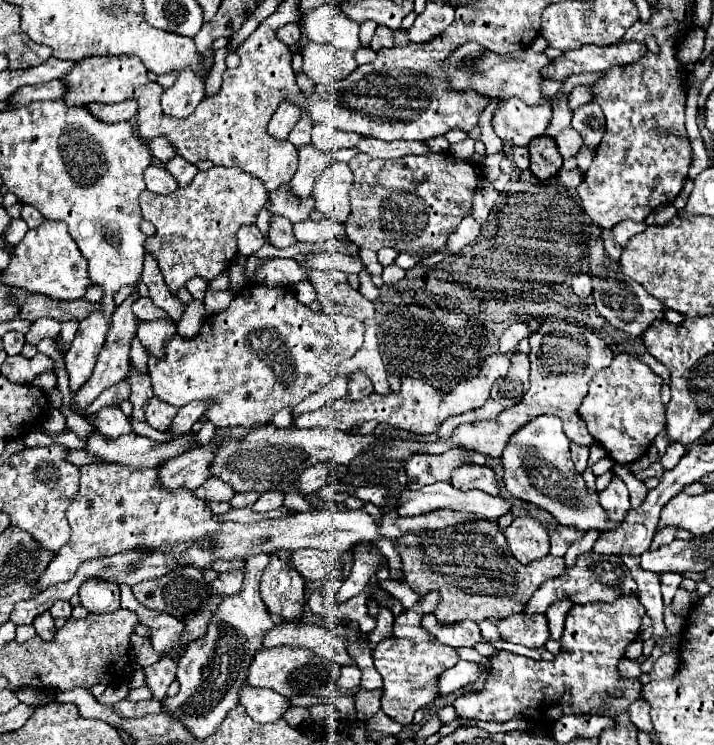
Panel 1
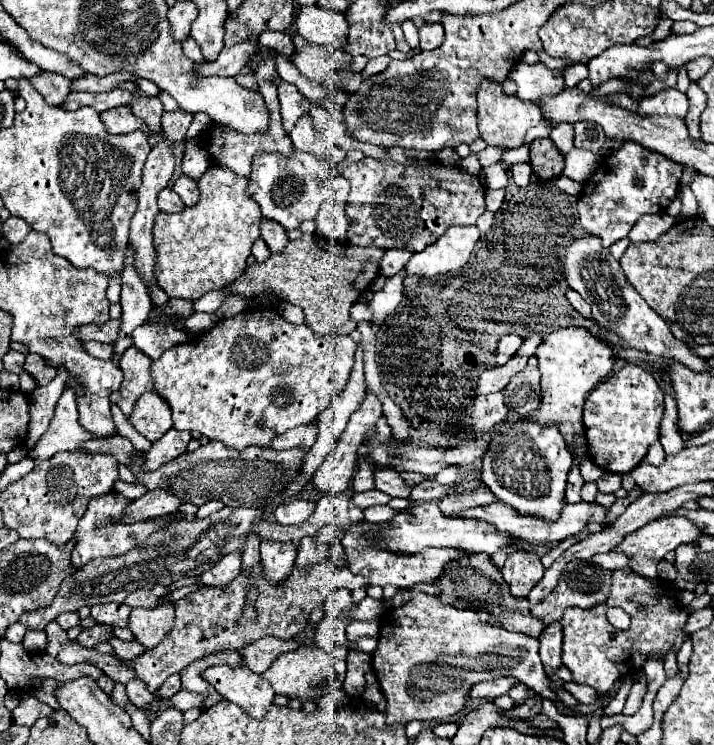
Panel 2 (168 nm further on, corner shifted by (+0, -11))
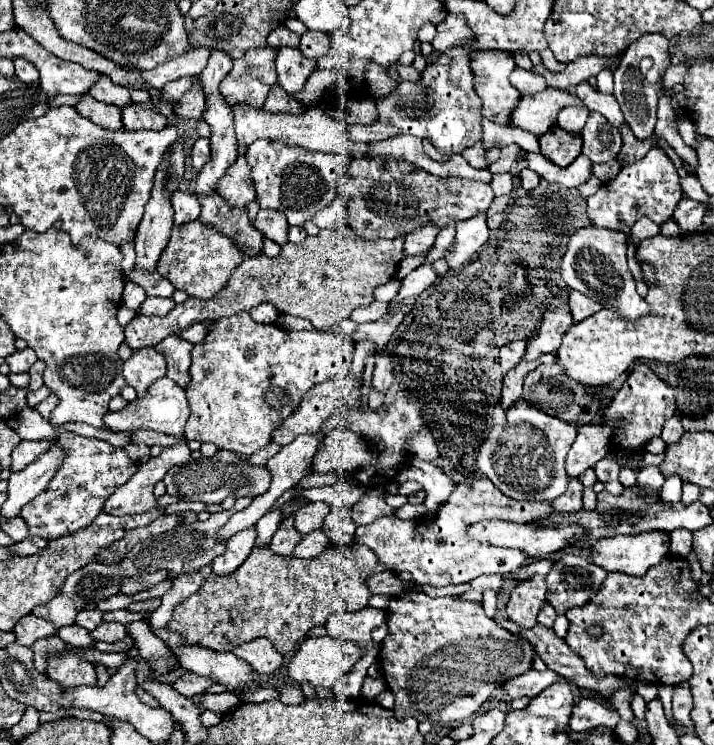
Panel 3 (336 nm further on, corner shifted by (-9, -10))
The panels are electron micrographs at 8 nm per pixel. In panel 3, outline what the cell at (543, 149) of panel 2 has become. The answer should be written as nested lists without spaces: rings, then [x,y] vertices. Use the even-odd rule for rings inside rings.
[[[553,126],[553,130],[539,136],[541,154],[549,158],[553,164],[567,168],[581,152],[581,138],[573,134],[565,134],[559,126]]]

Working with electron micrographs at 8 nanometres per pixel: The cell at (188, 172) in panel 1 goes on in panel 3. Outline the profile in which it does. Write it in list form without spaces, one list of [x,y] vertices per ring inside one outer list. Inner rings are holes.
[[[195,194],[199,204],[201,204],[201,222],[211,222],[215,224],[217,230],[233,238],[241,248],[249,248],[249,254],[255,256],[263,248],[263,236],[257,228],[249,224],[247,212],[245,210],[231,210],[225,206],[225,200],[219,194]]]

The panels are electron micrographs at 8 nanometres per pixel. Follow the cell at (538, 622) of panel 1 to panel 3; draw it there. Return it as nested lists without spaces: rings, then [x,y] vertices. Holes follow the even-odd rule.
[[[425,592],[393,596],[387,608],[387,626],[389,634],[381,644],[383,656],[379,658],[383,660],[381,668],[387,686],[395,694],[393,712],[399,720],[413,716],[419,722],[429,720],[437,724],[451,724],[473,718],[483,704],[485,692],[491,692],[493,686],[501,686],[509,678],[525,674],[533,668],[533,644],[501,628],[483,612],[479,602],[461,602],[449,596],[431,598]]]

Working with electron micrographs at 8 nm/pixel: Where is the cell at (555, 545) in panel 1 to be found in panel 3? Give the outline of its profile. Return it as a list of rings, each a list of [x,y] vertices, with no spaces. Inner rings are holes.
[[[541,558],[541,560],[535,560],[535,562],[531,562],[525,570],[517,572],[517,574],[515,574],[515,578],[517,578],[517,580],[525,580],[525,578],[531,578],[533,574],[547,576],[547,574],[549,574],[549,568],[551,568],[553,564],[555,564],[555,560],[551,560],[551,558]]]

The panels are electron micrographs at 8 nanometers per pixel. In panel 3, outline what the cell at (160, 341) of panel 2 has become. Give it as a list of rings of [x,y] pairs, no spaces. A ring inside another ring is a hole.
[[[167,336],[161,340],[155,350],[165,356],[167,360],[167,376],[177,382],[179,386],[185,386],[189,382],[189,362],[191,362],[191,348],[193,344],[179,338],[179,336]]]

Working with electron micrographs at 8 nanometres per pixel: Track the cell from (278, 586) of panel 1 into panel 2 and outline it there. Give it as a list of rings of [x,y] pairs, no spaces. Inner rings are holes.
[[[268,539],[268,543],[260,545],[260,559],[262,559],[262,567],[266,571],[266,579],[272,583],[280,583],[284,581],[292,567],[294,567],[294,559],[296,559],[296,551],[298,547],[290,541],[290,543],[272,543],[272,539]]]

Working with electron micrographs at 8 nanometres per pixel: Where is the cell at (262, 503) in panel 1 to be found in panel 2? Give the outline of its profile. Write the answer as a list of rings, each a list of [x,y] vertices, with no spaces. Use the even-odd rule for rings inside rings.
[[[290,501],[290,503],[282,503],[274,511],[274,517],[280,525],[296,525],[296,523],[302,523],[304,519],[308,519],[308,515],[312,515],[314,507],[316,507],[314,501]]]

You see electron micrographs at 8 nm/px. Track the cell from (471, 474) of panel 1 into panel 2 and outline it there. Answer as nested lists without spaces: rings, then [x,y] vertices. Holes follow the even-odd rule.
[[[422,481],[412,489],[410,499],[412,501],[420,501],[420,499],[432,501],[432,499],[442,499],[444,495],[452,495],[452,493],[456,493],[456,489],[450,485],[438,485],[434,481]]]

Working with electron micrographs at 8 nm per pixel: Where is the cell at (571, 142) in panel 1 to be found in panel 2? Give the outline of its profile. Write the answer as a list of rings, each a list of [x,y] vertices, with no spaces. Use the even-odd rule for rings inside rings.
[[[558,123],[556,127],[552,127],[550,139],[566,155],[574,147],[574,127],[572,127],[572,123]]]

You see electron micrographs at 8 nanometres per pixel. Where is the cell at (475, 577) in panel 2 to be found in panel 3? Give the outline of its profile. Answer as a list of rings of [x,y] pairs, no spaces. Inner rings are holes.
[[[539,622],[527,630],[519,628],[519,636],[529,640],[535,646],[537,656],[547,664],[547,668],[551,668],[559,676],[565,676],[567,680],[573,680],[581,688],[595,690],[601,696],[609,696],[615,688],[631,684],[629,680],[619,678],[619,676],[607,676],[601,680],[593,678],[589,674],[589,670],[585,668],[583,660],[569,650],[565,640],[561,640],[551,628],[543,626]]]

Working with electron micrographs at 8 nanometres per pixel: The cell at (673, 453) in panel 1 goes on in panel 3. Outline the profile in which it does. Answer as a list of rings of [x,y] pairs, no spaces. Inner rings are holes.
[[[675,414],[673,418],[669,418],[669,420],[665,422],[661,438],[663,438],[663,440],[665,440],[665,444],[669,446],[669,444],[679,442],[683,434],[685,434],[685,428],[683,428],[683,424],[681,424],[681,416],[679,416],[679,414]]]

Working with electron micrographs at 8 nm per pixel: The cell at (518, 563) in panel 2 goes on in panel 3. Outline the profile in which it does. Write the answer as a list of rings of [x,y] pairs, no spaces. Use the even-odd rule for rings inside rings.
[[[529,578],[517,582],[509,594],[509,618],[523,628],[535,626],[537,610],[541,608],[541,602],[545,602],[545,592],[547,586],[543,578]]]

